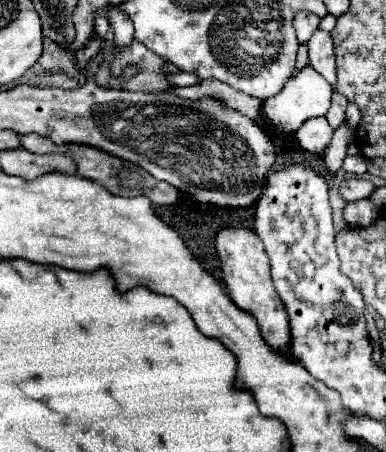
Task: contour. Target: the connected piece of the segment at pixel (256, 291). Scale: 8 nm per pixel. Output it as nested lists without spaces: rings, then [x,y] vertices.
[[[226,226],[226,228],[220,228],[220,232],[216,232],[214,246],[216,246],[216,254],[220,260],[220,268],[222,268],[222,278],[226,282],[226,288],[228,288],[232,300],[236,302],[236,306],[240,306],[242,310],[248,310],[256,316],[262,336],[272,348],[290,352],[288,350],[288,344],[290,344],[288,316],[282,306],[282,300],[276,296],[276,290],[272,286],[268,256],[264,252],[258,236],[246,228],[228,228]]]

